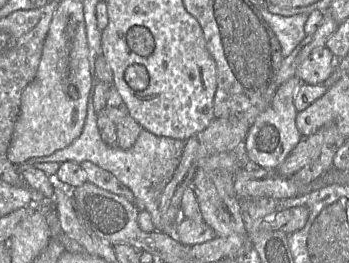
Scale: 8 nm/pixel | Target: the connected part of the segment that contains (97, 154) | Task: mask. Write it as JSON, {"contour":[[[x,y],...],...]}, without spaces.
{"contour":[[[94,85],[91,88],[85,124],[80,136],[69,146],[54,152],[48,156],[34,157],[21,165],[17,165],[20,173],[21,168],[33,167],[36,163],[63,163],[66,161],[81,164],[82,162],[91,162],[97,167],[111,173],[123,185],[128,187],[135,196],[136,205],[151,215],[155,230],[167,233],[170,236],[176,236],[176,227],[165,226],[162,220],[159,205],[162,193],[168,183],[171,181],[178,165],[184,148],[184,141],[172,139],[164,136],[157,136],[147,130],[142,129],[134,145],[123,150],[117,146],[107,145],[101,138],[98,125],[97,113],[93,106]]]}

